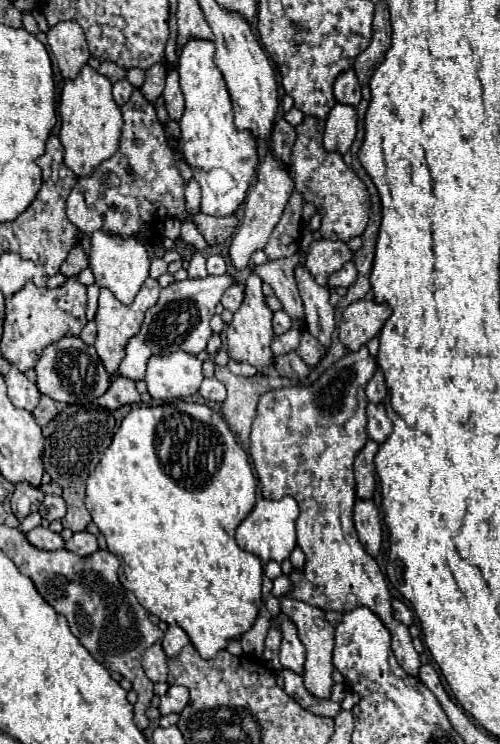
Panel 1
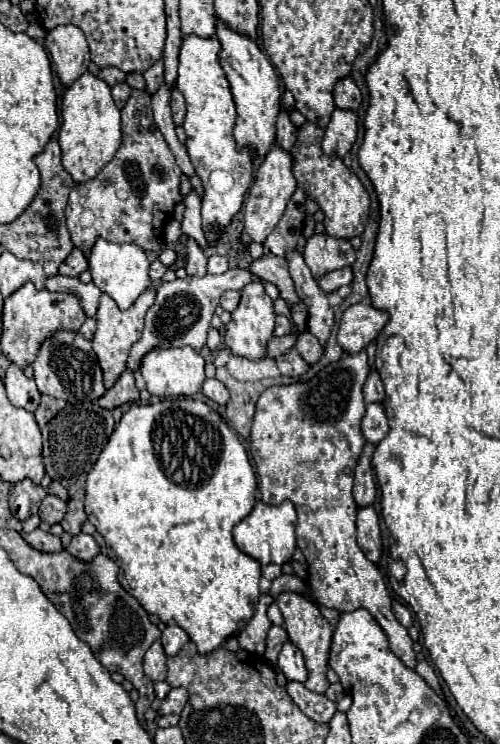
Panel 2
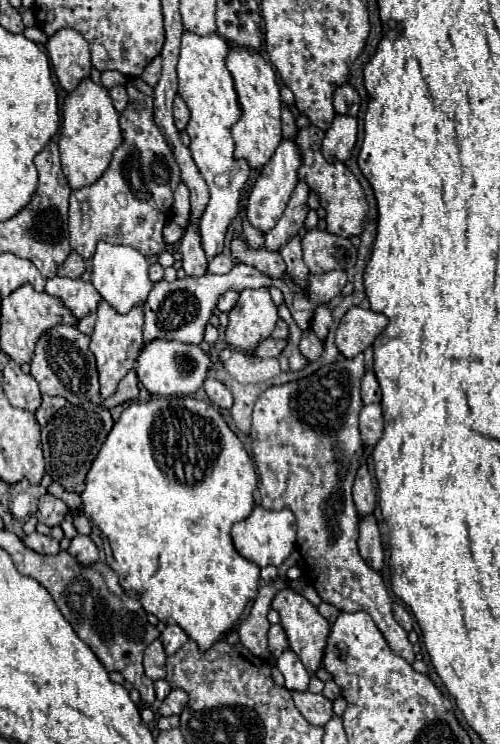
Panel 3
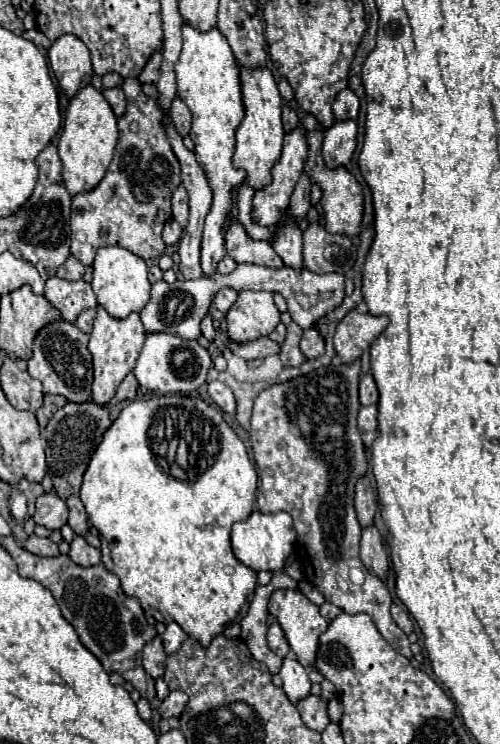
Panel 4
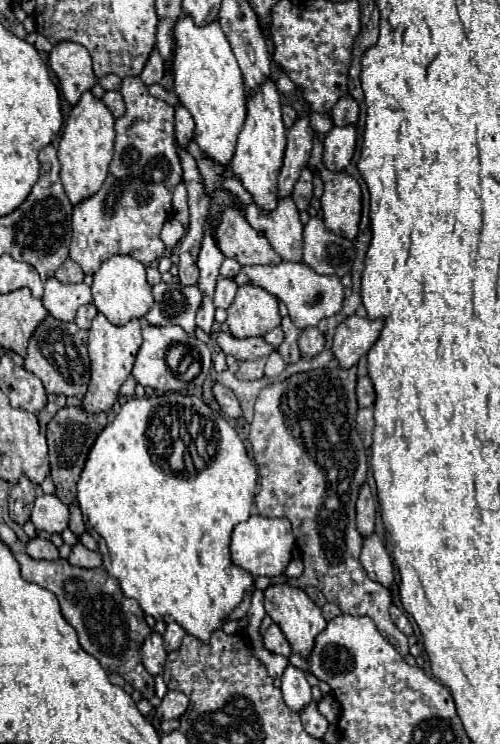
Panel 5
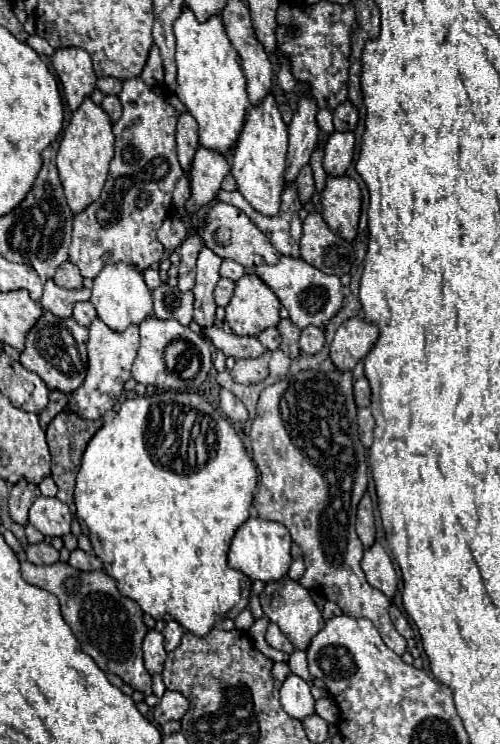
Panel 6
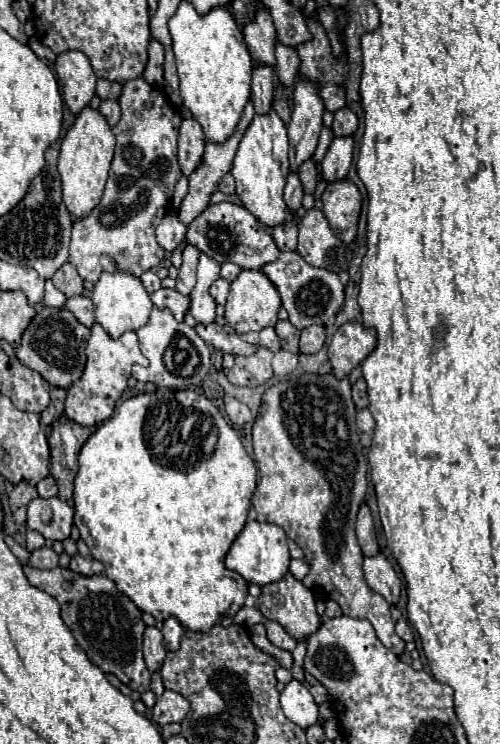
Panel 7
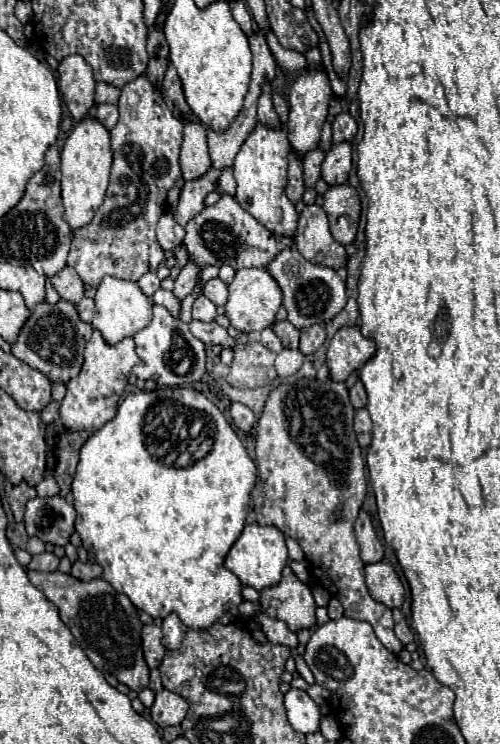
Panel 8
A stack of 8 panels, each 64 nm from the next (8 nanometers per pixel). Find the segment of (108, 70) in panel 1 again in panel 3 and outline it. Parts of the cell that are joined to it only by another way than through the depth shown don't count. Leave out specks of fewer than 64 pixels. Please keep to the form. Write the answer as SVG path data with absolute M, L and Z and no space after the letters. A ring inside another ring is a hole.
M110 70L110 72L104 72L102 74L102 86L104 88L114 88L114 86L118 86L118 84L126 84L128 82L128 78L126 76L122 76L120 72L116 72L116 70Z

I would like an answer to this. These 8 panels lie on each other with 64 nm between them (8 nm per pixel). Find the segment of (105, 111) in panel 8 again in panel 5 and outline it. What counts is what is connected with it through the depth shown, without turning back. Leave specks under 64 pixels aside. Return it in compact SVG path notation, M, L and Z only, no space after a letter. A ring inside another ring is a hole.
M106 92L102 96L102 102L106 104L106 108L112 112L114 118L120 118L124 114L124 100L120 96L120 92Z

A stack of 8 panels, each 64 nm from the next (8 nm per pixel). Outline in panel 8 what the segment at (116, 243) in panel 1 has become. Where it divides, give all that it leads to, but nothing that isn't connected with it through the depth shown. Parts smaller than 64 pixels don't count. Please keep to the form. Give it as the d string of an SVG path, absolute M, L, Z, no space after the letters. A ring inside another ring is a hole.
M106 276L98 286L94 302L96 302L96 316L92 320L92 328L96 328L108 344L118 344L120 340L134 336L136 332L148 326L148 320L152 320L152 304L140 292L136 282Z

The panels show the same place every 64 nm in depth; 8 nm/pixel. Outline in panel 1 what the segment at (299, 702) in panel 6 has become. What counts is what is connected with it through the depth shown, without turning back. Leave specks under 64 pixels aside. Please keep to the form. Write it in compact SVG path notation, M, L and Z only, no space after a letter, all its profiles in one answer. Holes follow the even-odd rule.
M280 614L278 618L278 628L284 634L282 644L280 644L280 664L282 668L292 668L292 672L302 676L304 674L304 646L296 636L296 628L284 614Z

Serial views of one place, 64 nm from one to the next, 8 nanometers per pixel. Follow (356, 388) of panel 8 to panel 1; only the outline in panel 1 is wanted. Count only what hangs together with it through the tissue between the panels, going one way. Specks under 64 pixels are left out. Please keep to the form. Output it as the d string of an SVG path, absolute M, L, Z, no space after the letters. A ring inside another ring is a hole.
M376 370L372 380L368 382L366 398L368 398L368 402L384 402L384 398L386 398L386 384L384 384L384 376L382 376L380 370Z

